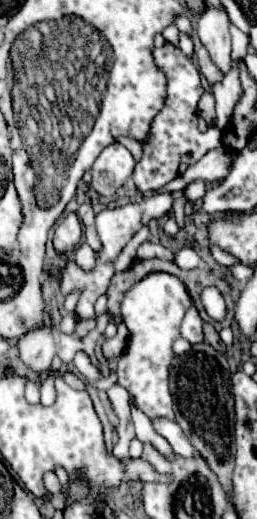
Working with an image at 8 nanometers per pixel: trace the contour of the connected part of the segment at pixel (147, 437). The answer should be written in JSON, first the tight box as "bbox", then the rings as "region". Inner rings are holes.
{"bbox":[130,404,174,460],"region":[[[130,404],[130,412],[132,412],[132,422],[134,422],[134,430],[136,430],[136,438],[142,442],[142,444],[152,444],[162,456],[166,456],[168,460],[174,460],[174,452],[170,448],[170,444],[152,428],[152,422],[150,418],[140,412],[140,408],[136,404]]]}

